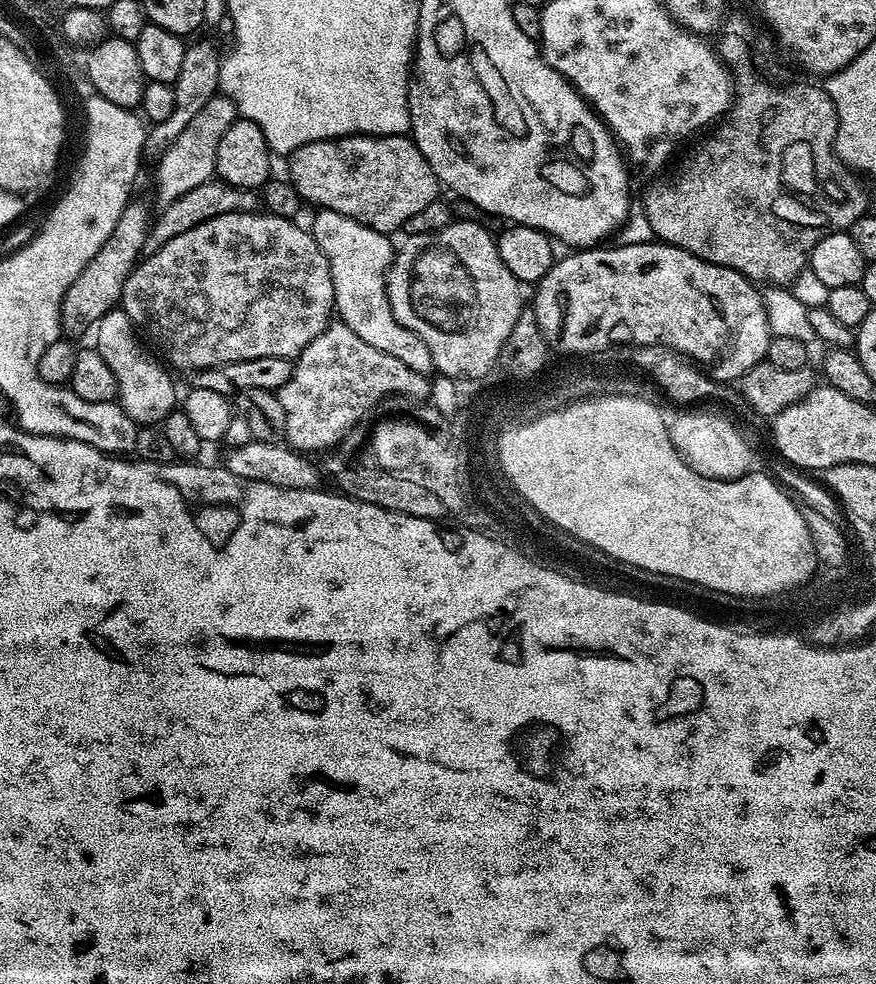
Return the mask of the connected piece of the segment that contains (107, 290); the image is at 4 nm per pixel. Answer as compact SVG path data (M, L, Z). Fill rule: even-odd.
M136 202L128 203L118 220L117 228L110 234L105 246L74 280L70 290L66 290L60 307L60 327L69 337L76 338L79 332L84 332L87 328L88 331L95 329L104 315L120 304L124 283L132 273L134 265L141 259L149 231L147 206Z

